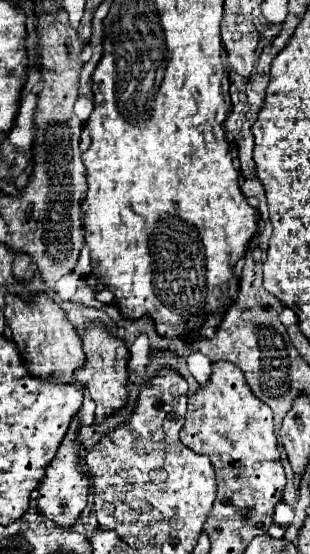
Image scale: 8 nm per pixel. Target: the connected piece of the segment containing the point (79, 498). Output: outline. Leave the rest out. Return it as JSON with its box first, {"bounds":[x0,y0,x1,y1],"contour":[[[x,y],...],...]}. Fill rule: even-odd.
{"bounds":[38,418,90,528],"contour":[[[78,418],[72,420],[68,436],[62,440],[62,444],[60,444],[60,448],[56,452],[56,458],[46,468],[46,478],[40,484],[40,488],[38,488],[38,492],[40,492],[40,498],[38,498],[38,510],[40,510],[40,514],[48,516],[48,520],[60,524],[62,528],[72,526],[76,522],[76,518],[80,516],[80,512],[88,504],[86,498],[88,498],[88,490],[90,490],[90,478],[88,478],[86,470],[82,468],[78,446],[74,444],[76,432],[78,432]]]}

